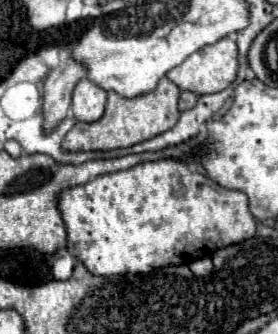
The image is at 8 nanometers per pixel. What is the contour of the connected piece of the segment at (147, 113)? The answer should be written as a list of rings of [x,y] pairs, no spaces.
[[[162,78],[156,86],[156,92],[142,94],[134,100],[126,100],[118,96],[116,92],[108,92],[108,104],[106,112],[98,122],[76,122],[72,130],[64,136],[62,148],[68,152],[88,152],[88,150],[116,150],[116,148],[126,148],[132,144],[138,144],[142,140],[150,140],[152,136],[158,136],[166,130],[170,130],[178,116],[178,98],[180,90],[176,84],[172,84],[168,78]]]

